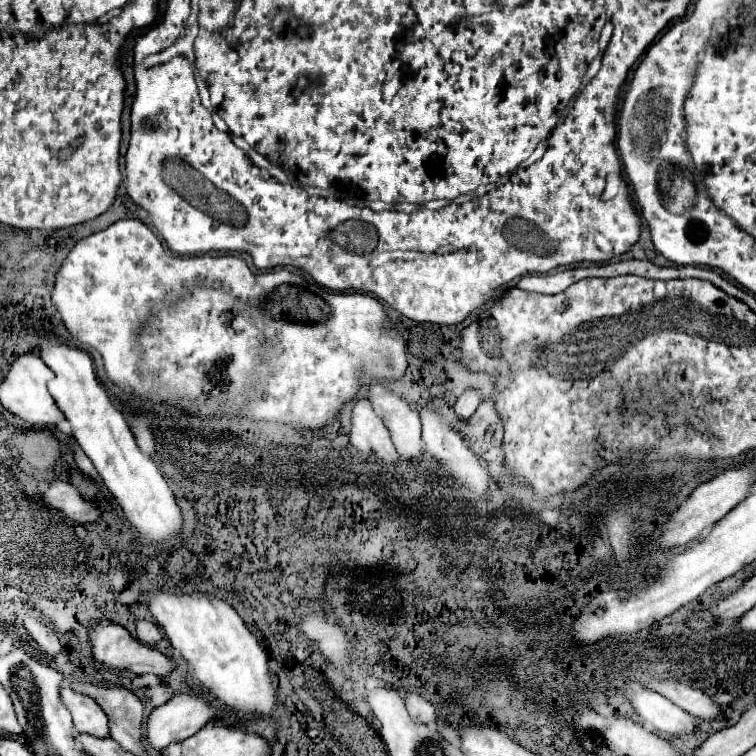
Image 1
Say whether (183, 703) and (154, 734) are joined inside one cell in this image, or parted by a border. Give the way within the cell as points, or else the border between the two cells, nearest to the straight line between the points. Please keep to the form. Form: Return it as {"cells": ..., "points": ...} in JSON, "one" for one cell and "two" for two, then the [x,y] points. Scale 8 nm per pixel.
{"cells":"one","points":[[166,717]]}

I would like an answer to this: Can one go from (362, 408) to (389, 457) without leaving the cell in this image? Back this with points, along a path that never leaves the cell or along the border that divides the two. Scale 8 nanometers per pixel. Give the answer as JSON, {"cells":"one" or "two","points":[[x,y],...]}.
{"cells":"one","points":[[367,433]]}

